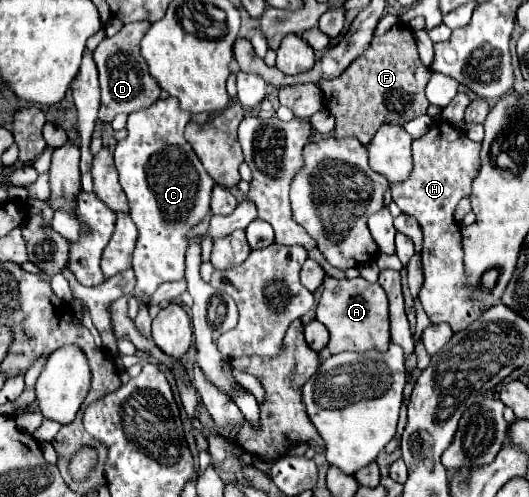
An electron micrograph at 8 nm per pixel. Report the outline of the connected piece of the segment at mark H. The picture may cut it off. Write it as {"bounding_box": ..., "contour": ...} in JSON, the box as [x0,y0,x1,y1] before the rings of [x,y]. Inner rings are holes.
{"bounding_box":[390,120,484,332],"contour":[[[438,120],[432,124],[428,134],[412,142],[414,168],[406,182],[390,186],[392,198],[398,204],[390,204],[392,216],[408,214],[414,216],[424,232],[422,238],[422,268],[424,268],[424,286],[418,300],[434,324],[446,322],[454,332],[468,328],[482,312],[484,304],[472,298],[472,288],[464,274],[464,250],[460,226],[454,222],[456,204],[470,196],[470,186],[480,168],[480,144],[472,142],[464,132],[458,132],[452,124]]]}

